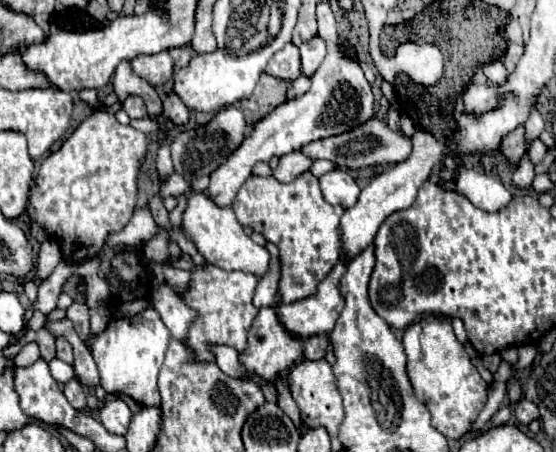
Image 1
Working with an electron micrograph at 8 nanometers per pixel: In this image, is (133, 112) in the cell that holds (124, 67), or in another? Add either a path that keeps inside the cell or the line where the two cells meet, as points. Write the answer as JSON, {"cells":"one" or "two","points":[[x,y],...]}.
{"cells":"two","points":[[119,105],[124,103],[124,100],[126,100],[128,96],[139,96],[146,103],[146,108],[149,117]]}

